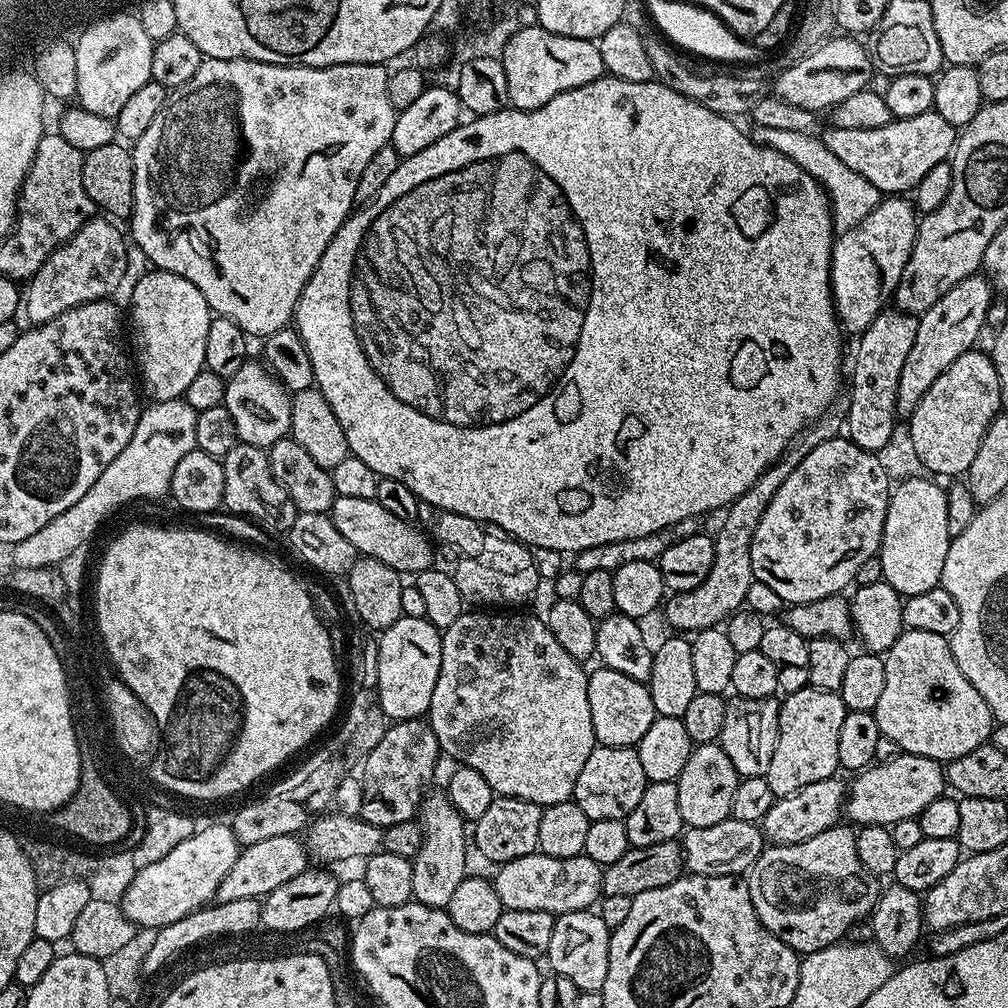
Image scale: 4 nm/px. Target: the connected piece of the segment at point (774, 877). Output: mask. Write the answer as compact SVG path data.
M850 827L827 828L806 842L765 847L746 876L758 918L798 954L843 941L860 919L876 907L882 888L858 862L856 834Z

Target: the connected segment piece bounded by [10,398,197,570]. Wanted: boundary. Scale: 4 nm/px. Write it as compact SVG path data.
M184 399L157 400L149 403L141 411L138 426L126 442L126 450L102 470L98 482L70 506L58 518L54 518L38 534L30 534L30 538L22 538L22 542L11 545L11 567L38 570L39 567L55 568L62 562L62 558L83 544L91 545L92 535L100 528L100 523L111 512L119 510L123 504L132 504L135 500L156 500L159 496L167 497L172 487L174 469L178 462L186 458L186 454L193 452L196 447L194 426L196 425L196 411Z

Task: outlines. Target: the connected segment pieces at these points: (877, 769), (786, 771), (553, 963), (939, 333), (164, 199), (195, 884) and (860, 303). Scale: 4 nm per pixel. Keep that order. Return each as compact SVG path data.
M901 752L898 758L881 764L873 763L855 777L846 792L846 816L857 825L891 826L903 819L917 819L930 802L946 792L946 768L941 761L918 754Z
M811 686L789 692L783 697L778 718L778 738L774 746L774 758L766 773L770 790L779 798L789 796L810 782L822 782L836 776L838 762L838 730L842 730L842 718L846 709L839 692L827 692Z
M595 911L567 912L556 917L554 935L546 957L551 971L562 978L570 978L581 992L599 992L606 982L610 958L610 929Z
M983 275L967 276L958 286L946 290L930 310L919 317L918 338L914 338L914 346L910 346L910 354L906 358L906 366L902 366L902 378L898 380L898 398L896 414L900 418L911 417L912 411L922 402L922 394L934 386L938 374L942 374L962 354L973 351L977 347L976 339L984 328L984 319L988 316L988 307L992 304L994 293L991 284Z
M201 59L198 70L194 70L194 78L171 89L160 116L154 118L146 134L142 134L142 138L131 145L134 162L131 243L140 247L141 254L152 263L149 265L153 269L178 274L194 282L194 286L202 290L209 309L217 316L230 318L230 322L248 333L249 337L263 338L289 327L293 323L296 303L306 282L310 282L326 246L330 246L334 234L353 211L358 178L362 178L363 168L369 164L376 151L390 143L394 134L397 110L390 106L389 75L389 69L382 64L335 64L329 68L302 68L291 64L267 64L257 60Z
M227 823L201 827L190 838L186 838L186 842L182 842L175 850L170 850L170 854L166 854L162 862L153 862L151 866L136 869L136 876L122 899L126 918L130 918L141 929L155 930L165 928L170 922L178 922L178 918L186 918L186 914L204 907L215 897L222 878L230 874L234 862L240 856L241 847Z
M892 194L871 208L858 226L841 231L835 237L832 245L832 302L845 333L864 332L878 313L885 311L887 304L884 303L895 297L902 270L906 270L914 246L917 223L915 203L903 195Z

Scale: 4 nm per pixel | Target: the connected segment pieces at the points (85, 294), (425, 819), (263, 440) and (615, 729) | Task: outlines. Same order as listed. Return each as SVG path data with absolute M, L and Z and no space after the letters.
M93 215L61 248L55 248L46 262L42 262L22 292L22 316L29 320L29 325L46 324L58 318L58 314L66 314L66 310L113 295L112 291L128 272L130 249L125 233L123 236L116 224L119 223L103 215Z
M429 795L423 801L422 811L418 820L422 825L424 840L412 860L414 870L414 890L412 891L415 903L425 904L431 908L447 909L450 898L466 875L464 863L468 860L470 852L470 836L464 833L466 821L460 816L448 800L447 795Z
M249 362L242 366L242 370L238 370L238 374L231 376L224 386L224 403L226 410L230 410L230 418L234 418L234 430L236 431L236 439L239 443L249 444L250 446L258 446L262 449L271 448L274 442L278 442L284 436L289 435L292 431L290 426L290 406L292 405L292 397L288 389L280 385L280 381L268 371L263 363Z
M603 666L597 669L597 672L588 672L590 718L597 745L605 748L630 748L639 745L642 734L650 730L657 718L654 698L650 698L647 684L634 678L626 678L626 674L618 674L618 670L610 670Z

